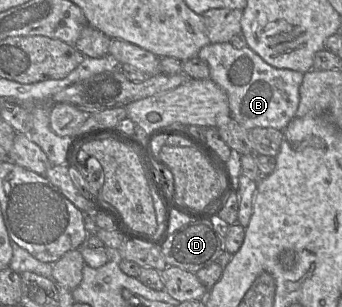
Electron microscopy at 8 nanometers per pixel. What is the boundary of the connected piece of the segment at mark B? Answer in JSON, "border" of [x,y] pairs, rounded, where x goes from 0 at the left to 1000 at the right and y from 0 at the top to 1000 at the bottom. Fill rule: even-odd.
{"border":[[[673,137],[614,140],[573,186],[611,212],[614,257],[664,306],[675,381],[722,423],[743,414],[830,423],[865,381],[889,238],[804,221],[725,150],[693,160]]]}

